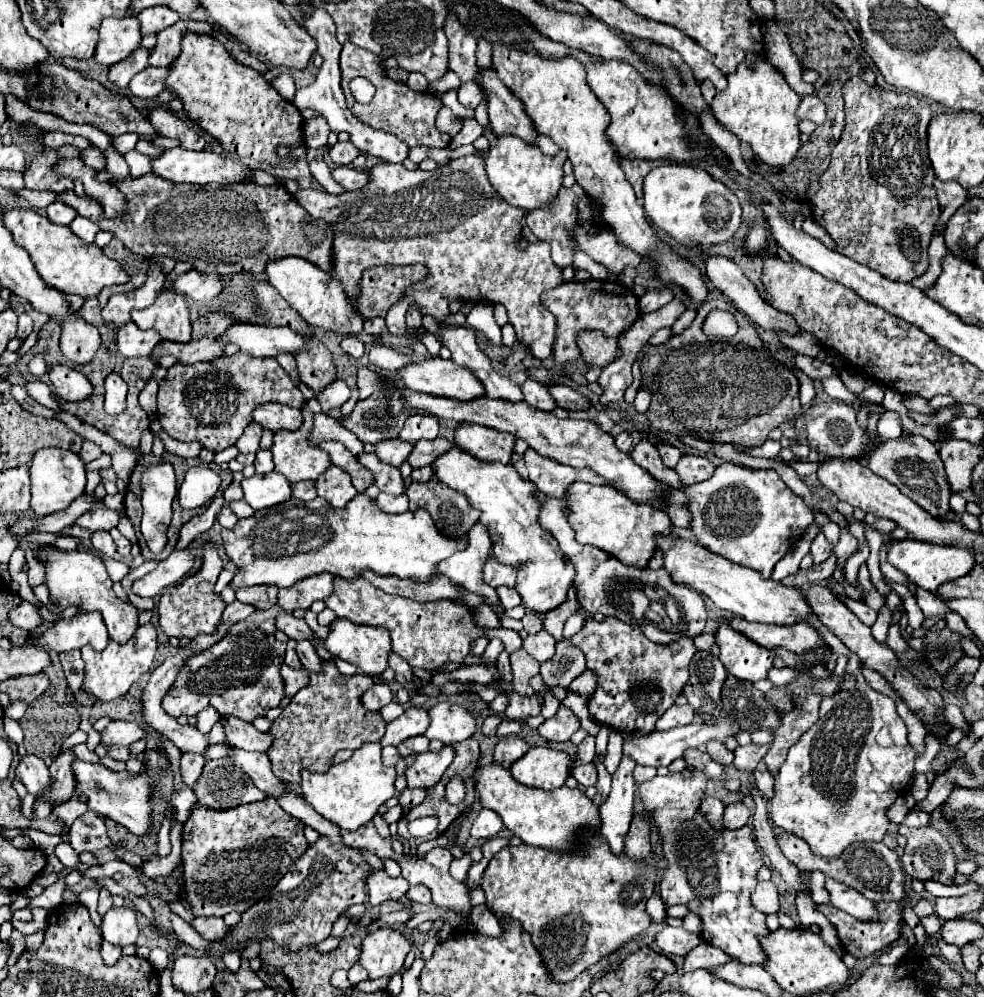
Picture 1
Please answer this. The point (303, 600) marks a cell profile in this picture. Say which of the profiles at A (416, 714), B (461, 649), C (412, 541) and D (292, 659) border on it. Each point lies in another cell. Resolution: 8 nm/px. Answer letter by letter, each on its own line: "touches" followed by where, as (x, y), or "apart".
A: apart
B: touches (332, 589)
C: touches (308, 577)
D: apart

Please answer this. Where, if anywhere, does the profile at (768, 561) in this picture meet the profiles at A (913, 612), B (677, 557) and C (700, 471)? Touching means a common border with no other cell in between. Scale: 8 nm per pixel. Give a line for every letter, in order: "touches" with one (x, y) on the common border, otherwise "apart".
A: apart
B: touches (732, 560)
C: touches (703, 480)

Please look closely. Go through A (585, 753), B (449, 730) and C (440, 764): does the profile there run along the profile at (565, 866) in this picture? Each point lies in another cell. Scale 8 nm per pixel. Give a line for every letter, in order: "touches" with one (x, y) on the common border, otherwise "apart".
A: apart
B: apart
C: apart

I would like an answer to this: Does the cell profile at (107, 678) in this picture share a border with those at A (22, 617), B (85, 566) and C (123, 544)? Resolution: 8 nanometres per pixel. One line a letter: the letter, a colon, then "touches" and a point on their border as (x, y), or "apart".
A: apart
B: touches (127, 641)
C: apart

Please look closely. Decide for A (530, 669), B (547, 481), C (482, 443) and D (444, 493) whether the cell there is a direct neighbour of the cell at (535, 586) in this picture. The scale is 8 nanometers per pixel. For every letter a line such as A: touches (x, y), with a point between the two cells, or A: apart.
A: apart
B: touches (533, 484)
C: touches (478, 458)
D: touches (460, 493)

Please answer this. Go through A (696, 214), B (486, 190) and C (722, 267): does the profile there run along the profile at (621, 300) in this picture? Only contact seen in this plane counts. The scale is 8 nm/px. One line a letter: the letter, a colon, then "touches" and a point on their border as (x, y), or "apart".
A: apart
B: touches (551, 314)
C: apart

